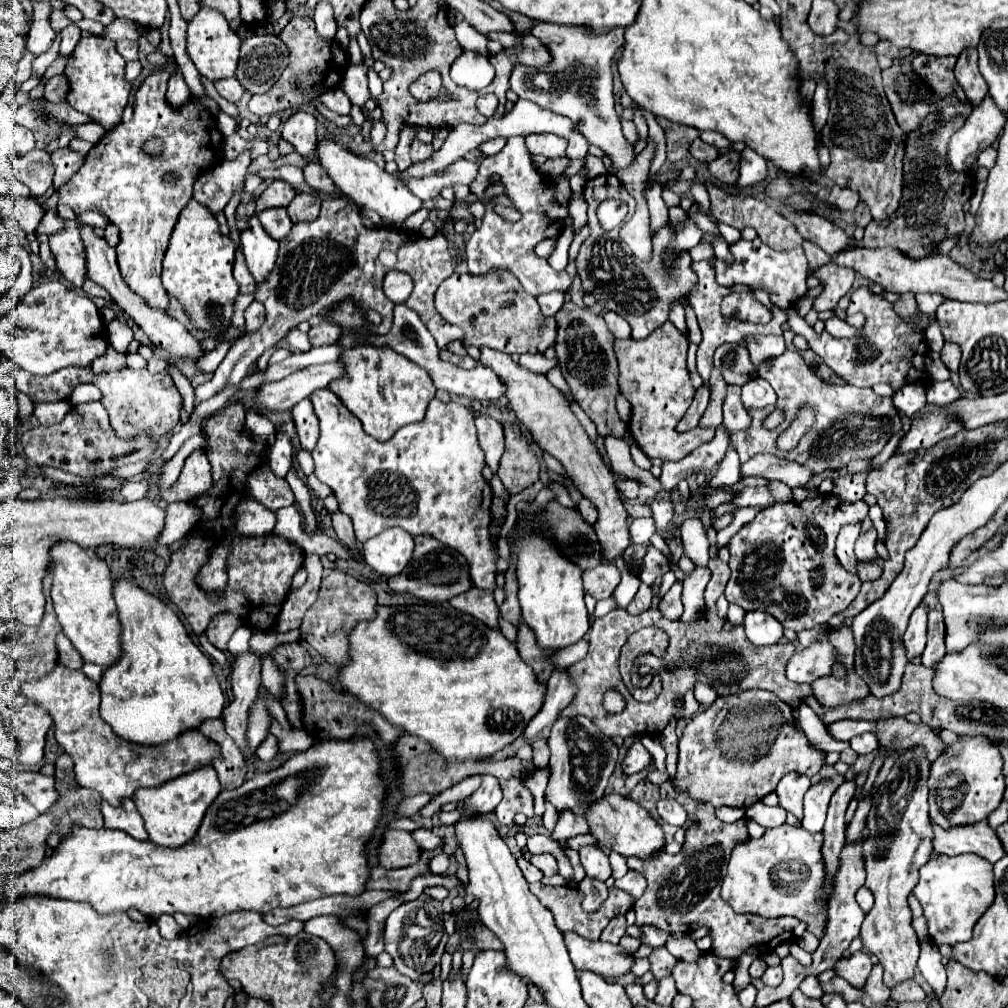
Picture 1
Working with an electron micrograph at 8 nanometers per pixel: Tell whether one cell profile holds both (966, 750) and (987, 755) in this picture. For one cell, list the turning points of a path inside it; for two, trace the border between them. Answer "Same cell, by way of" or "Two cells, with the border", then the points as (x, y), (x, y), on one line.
Same cell, by way of (976, 753)

